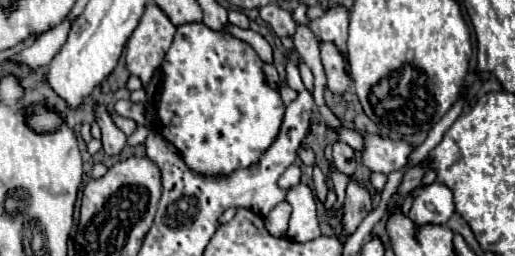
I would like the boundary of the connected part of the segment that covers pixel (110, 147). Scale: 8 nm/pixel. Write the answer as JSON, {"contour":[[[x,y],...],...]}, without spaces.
{"contour":[[[95,104],[95,120],[103,132],[103,150],[109,154],[109,156],[117,156],[125,144],[127,144],[127,136],[115,126],[115,122],[111,120],[107,108],[103,104]]]}

